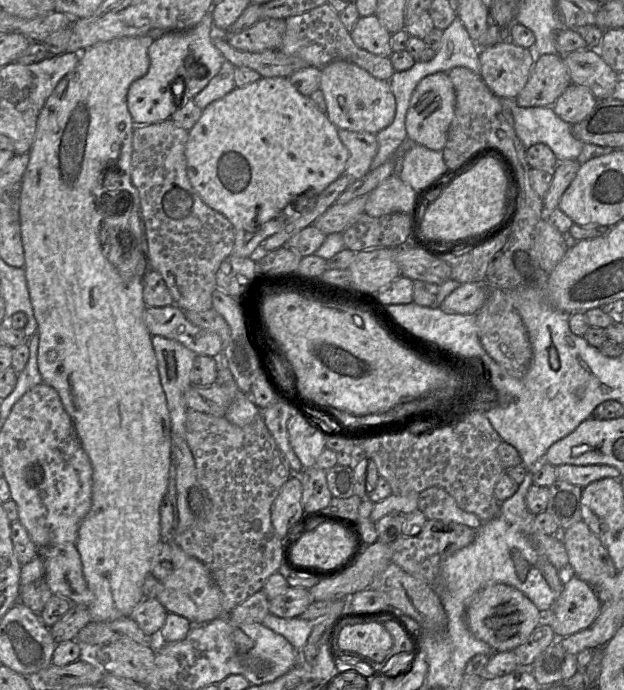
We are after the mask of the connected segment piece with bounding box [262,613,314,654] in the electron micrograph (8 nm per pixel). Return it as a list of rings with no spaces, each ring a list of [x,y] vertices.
[[[269,613],[262,624],[282,635],[300,654],[312,632],[314,622],[300,617],[282,618]]]

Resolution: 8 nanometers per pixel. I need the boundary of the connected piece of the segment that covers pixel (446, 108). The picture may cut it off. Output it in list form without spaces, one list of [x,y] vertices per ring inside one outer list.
[[[436,72],[424,77],[416,86],[405,118],[407,138],[428,149],[442,151],[454,118],[456,93],[447,72]]]

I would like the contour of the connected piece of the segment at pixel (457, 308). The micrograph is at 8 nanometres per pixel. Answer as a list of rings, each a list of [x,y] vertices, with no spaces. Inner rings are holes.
[[[486,282],[464,283],[444,299],[440,309],[449,314],[476,314],[488,295],[489,286]]]

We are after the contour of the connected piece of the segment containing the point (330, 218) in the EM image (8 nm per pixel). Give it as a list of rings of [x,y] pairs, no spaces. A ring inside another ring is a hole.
[[[364,194],[346,204],[334,203],[312,225],[326,235],[342,233],[361,214],[365,213],[367,199],[368,194]]]

